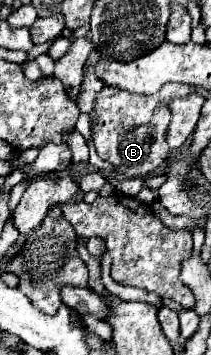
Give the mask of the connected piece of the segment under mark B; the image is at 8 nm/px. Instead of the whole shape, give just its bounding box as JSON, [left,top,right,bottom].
[90,84,192,178]

